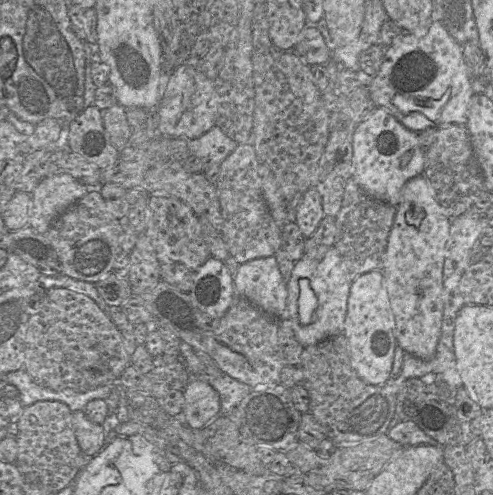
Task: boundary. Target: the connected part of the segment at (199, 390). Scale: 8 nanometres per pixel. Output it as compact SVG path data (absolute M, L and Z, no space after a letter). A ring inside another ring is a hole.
M191 377L184 390L182 420L192 430L206 427L220 414L220 397L206 377Z

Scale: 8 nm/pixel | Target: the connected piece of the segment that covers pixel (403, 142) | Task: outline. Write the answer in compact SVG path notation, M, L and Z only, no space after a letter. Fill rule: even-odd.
M376 108L353 136L353 179L372 198L397 207L404 185L424 172L425 150L416 132L402 125L390 111Z

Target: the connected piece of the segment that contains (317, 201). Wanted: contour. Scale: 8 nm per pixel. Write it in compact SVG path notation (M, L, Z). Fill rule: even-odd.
M319 189L307 190L296 211L296 223L305 238L310 238L315 234L325 216Z

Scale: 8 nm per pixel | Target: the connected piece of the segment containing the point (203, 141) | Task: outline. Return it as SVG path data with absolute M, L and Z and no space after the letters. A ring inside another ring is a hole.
M214 126L201 137L187 142L190 152L206 165L221 164L239 145L218 126Z

